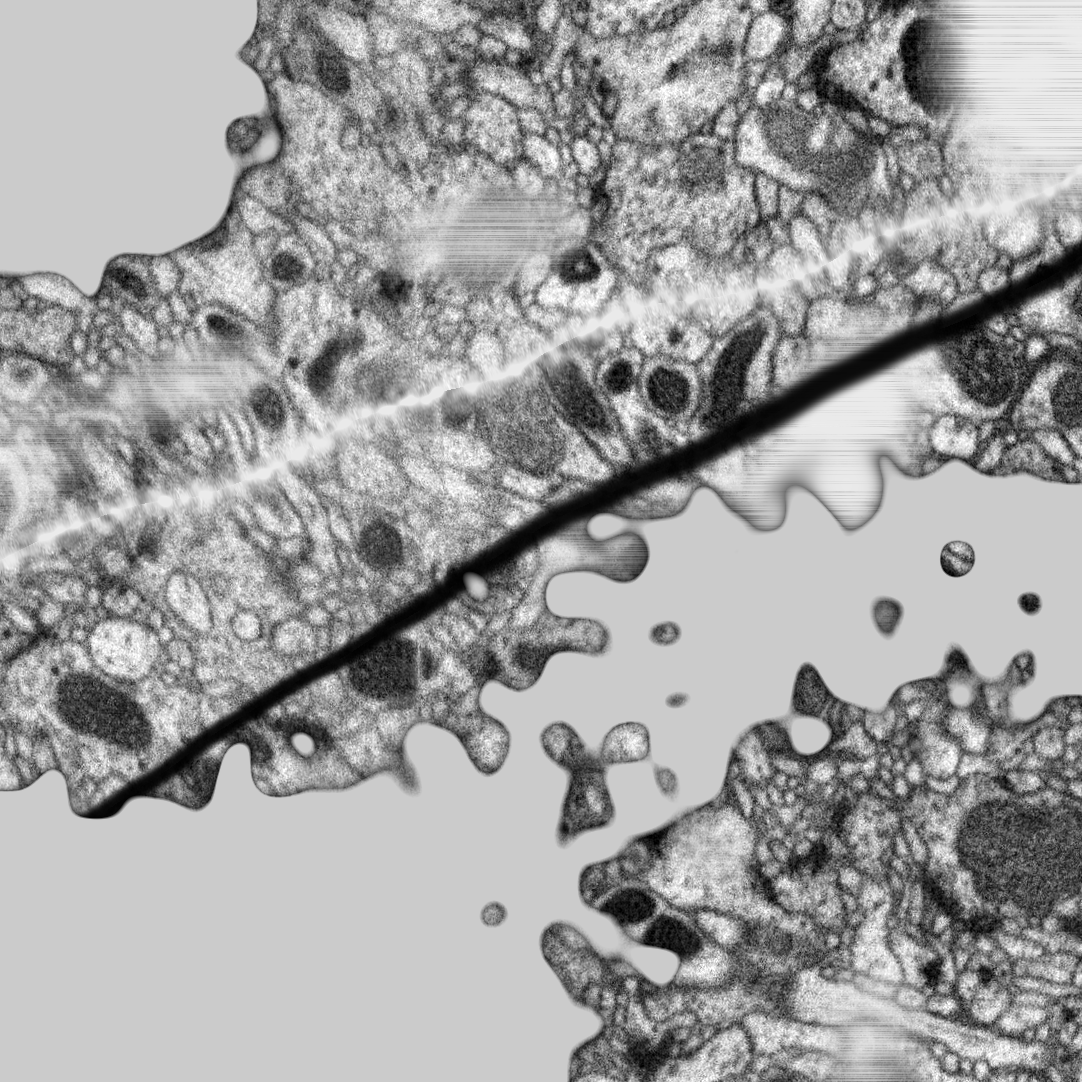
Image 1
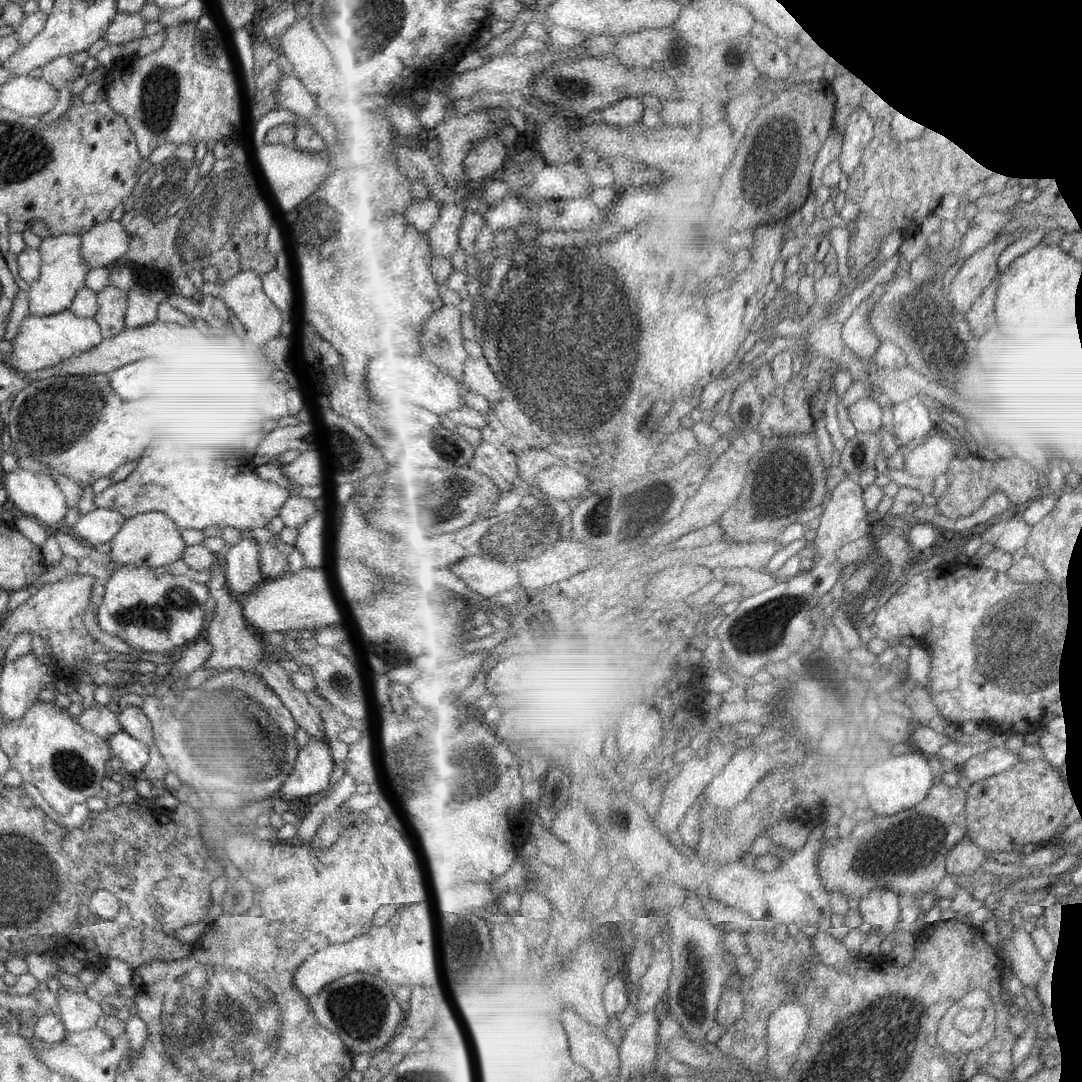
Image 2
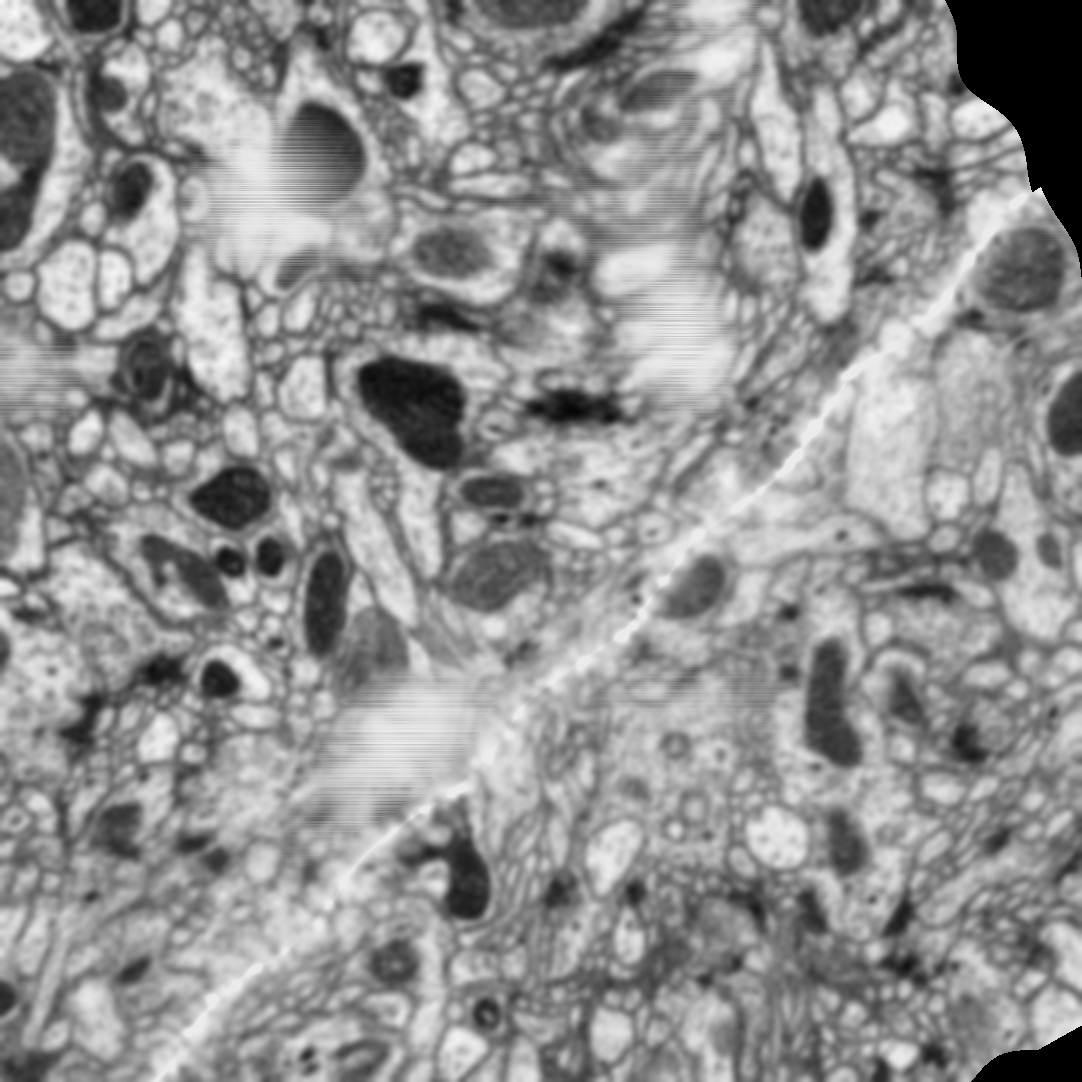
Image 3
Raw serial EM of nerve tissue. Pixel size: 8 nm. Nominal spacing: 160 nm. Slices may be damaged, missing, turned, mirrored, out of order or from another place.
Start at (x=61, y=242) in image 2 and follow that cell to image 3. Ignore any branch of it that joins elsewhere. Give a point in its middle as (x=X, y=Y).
(x=43, y=161)

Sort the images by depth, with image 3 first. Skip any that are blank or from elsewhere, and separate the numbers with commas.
3, 1, 2

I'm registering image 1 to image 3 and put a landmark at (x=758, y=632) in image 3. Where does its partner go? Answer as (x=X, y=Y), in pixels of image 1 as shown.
(x=297, y=702)

